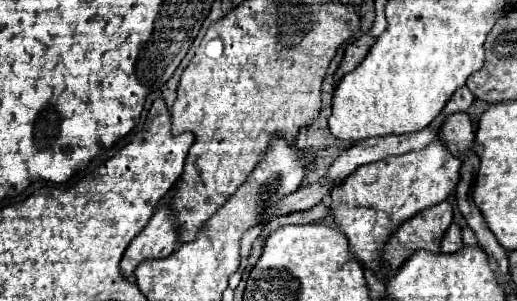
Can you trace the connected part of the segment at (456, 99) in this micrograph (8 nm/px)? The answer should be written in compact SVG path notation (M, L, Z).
M466 85L457 89L449 99L443 111L433 120L429 127L439 129L446 116L456 112L466 112L474 100L474 95L471 93L468 87L466 87Z

